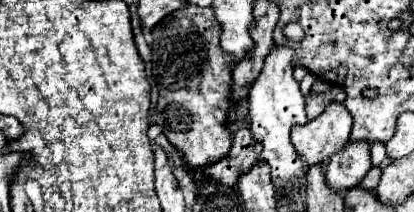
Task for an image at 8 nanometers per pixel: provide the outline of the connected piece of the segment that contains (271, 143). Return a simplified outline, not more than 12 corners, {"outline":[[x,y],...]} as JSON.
{"outline":[[274,46],[250,90],[250,132],[278,192],[304,188],[290,130],[306,124],[294,50]]}

